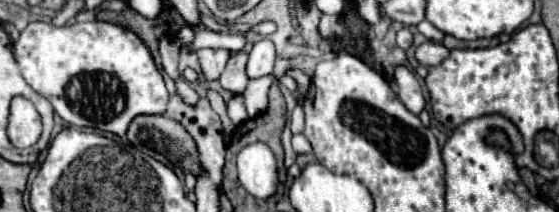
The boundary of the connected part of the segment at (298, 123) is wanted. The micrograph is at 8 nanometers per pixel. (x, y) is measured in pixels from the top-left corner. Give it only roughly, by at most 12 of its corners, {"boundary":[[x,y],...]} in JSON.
{"boundary":[[299,102],[291,114],[291,132],[299,134],[305,128],[305,114]]}

